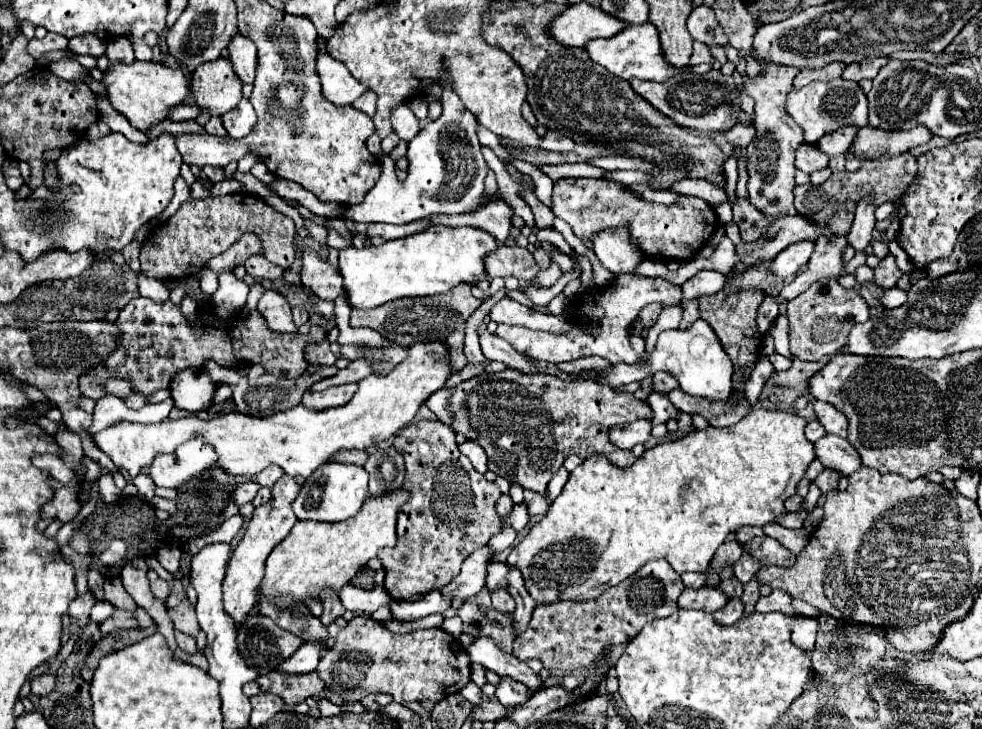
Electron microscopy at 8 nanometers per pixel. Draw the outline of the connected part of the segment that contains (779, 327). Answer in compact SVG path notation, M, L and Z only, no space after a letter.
M778 315L776 321L772 323L772 327L770 327L770 335L774 337L776 353L794 359L794 355L790 353L790 347L788 347L788 321L786 321L782 315Z

